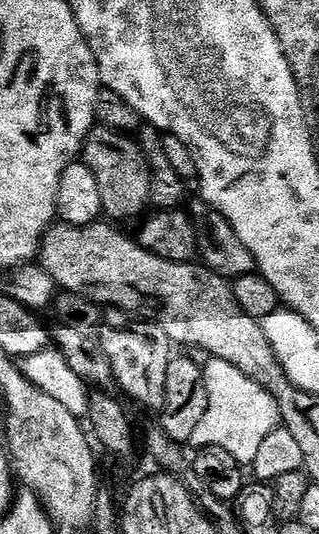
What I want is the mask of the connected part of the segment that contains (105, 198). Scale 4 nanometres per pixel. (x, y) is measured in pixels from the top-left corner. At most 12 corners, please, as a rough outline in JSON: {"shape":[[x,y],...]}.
{"shape":[[94,128],[82,161],[113,223],[149,209],[145,151],[129,135]]}

